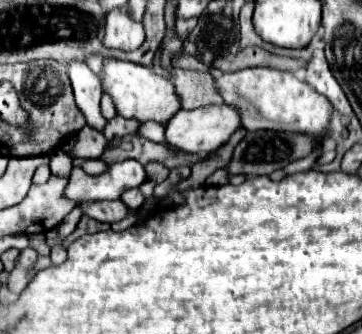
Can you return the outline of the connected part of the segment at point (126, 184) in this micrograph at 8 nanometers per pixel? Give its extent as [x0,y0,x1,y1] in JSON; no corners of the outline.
[65,159,147,205]

